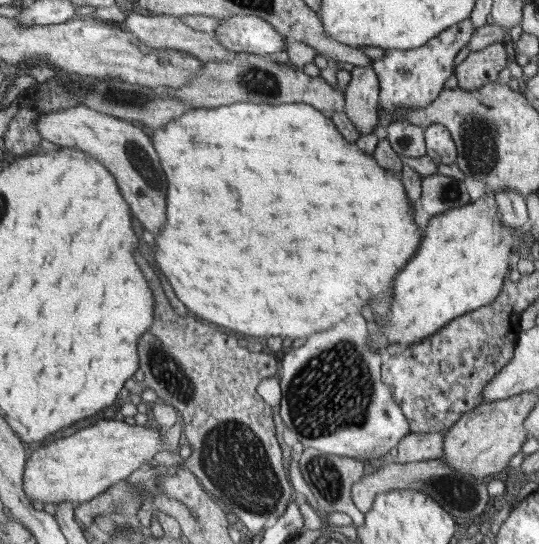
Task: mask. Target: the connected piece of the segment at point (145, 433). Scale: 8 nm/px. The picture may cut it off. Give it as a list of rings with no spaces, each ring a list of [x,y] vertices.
[[[102,419],[47,445],[32,447],[27,455],[22,487],[26,497],[44,504],[89,502],[134,470],[150,463],[160,446],[157,424],[128,426],[124,421]]]

